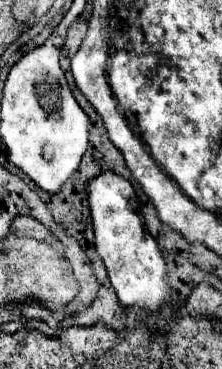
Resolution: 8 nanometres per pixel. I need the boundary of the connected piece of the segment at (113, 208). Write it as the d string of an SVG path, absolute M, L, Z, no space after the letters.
M103 172L87 182L89 210L95 228L95 248L103 258L107 276L121 300L121 306L139 306L151 314L159 314L161 308L169 308L169 282L165 278L167 266L155 238L145 228L139 200L129 180L115 172Z

